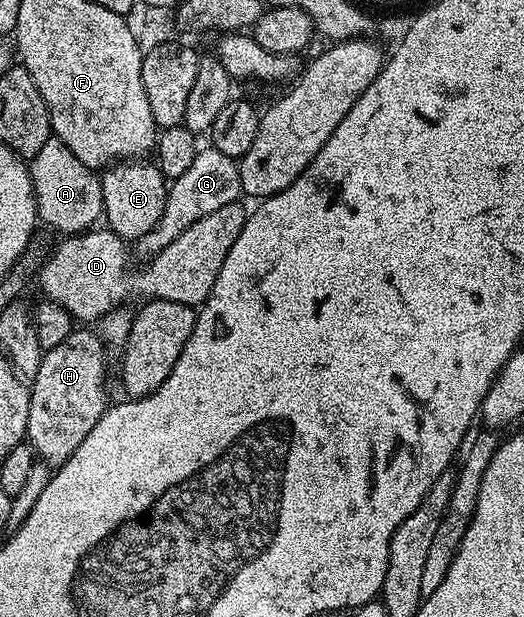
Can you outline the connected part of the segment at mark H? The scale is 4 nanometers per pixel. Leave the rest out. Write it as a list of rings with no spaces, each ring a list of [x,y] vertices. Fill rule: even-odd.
[[[75,328],[72,329],[69,336],[65,336],[65,340],[61,340],[61,344],[57,344],[57,348],[46,351],[41,360],[41,368],[37,368],[37,376],[30,379],[29,389],[31,391],[31,399],[29,400],[29,420],[27,421],[26,441],[30,442],[31,449],[42,461],[46,462],[52,468],[62,466],[65,460],[69,460],[69,456],[73,456],[73,452],[77,452],[77,448],[81,448],[81,440],[85,440],[85,436],[89,436],[89,432],[93,432],[93,428],[97,424],[97,420],[101,420],[104,410],[109,405],[107,399],[107,390],[103,387],[103,377],[107,374],[107,357],[108,351],[105,349],[102,340],[99,339],[98,333],[91,328]]]

